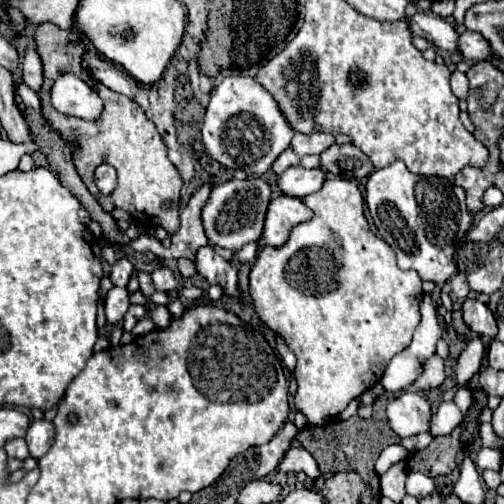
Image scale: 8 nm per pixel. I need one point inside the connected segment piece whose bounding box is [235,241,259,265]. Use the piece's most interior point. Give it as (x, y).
(247, 254)

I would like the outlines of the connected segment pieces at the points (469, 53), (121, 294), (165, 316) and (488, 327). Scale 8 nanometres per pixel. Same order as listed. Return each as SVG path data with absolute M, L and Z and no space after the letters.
M465 31L459 37L459 51L465 59L471 59L471 61L483 61L491 57L489 41L485 41L485 37L475 31Z
M125 287L109 289L109 293L105 297L105 313L107 313L107 321L111 325L115 325L123 319L123 315L127 313L127 307L129 307L129 291Z
M153 303L149 309L151 309L151 315L153 315L153 323L155 323L157 327L167 327L167 325L169 325L171 313L167 311L167 307Z
M465 299L463 303L463 319L471 327L471 331L485 335L485 337L495 337L497 335L497 323L491 313L491 309L481 303L479 299Z

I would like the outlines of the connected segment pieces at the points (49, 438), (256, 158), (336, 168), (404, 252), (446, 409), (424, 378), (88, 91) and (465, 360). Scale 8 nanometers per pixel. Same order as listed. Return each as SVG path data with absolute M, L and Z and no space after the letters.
M45 419L33 421L31 427L27 429L25 441L27 441L27 447L29 447L29 455L33 459L41 459L53 443L53 425L51 425L51 421L45 421Z
M229 75L215 87L205 111L201 133L205 149L215 161L231 169L263 175L279 153L289 147L295 129L287 125L287 117L283 117L279 103L271 97L271 93L267 93L267 89L263 89L263 85L259 85L253 77Z
M333 143L319 155L321 167L333 175L345 175L347 179L363 179L373 171L371 161L355 145Z
M395 161L383 169L375 169L367 177L365 185L365 203L369 207L371 219L377 225L379 235L389 243L389 247L395 251L399 267L401 269L415 269L423 281L433 281L437 285L443 285L447 279L451 279L457 273L457 265L453 261L455 249L465 237L467 229L471 227L471 213L465 205L465 191L457 187L453 181L443 177L425 177L425 175L413 175L405 167L405 163Z
M453 401L451 403L441 403L437 413L431 419L431 435L451 433L461 421L463 421L463 413L459 411L459 407Z
M435 353L433 357L429 357L429 359L423 363L423 369L421 369L419 377L415 379L415 385L413 385L413 389L427 393L429 389L435 389L435 387L439 387L443 381L445 381L443 359L441 359L441 357Z
M65 73L55 81L51 103L57 111L81 119L97 119L103 111L103 101L97 91L73 73Z
M477 337L467 343L467 347L461 351L457 359L457 367L455 367L457 387L463 387L479 371L481 359L483 359L483 341Z

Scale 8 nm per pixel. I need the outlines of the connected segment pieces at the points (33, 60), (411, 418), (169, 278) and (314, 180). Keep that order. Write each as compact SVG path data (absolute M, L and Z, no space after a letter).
M33 45L27 47L27 53L25 53L25 59L23 59L23 65L21 65L21 77L27 83L27 87L33 89L35 93L41 89L43 65L41 65L41 57L35 51Z
M401 391L387 405L387 419L399 437L429 431L431 407L425 395L415 391Z
M167 267L155 269L155 271L151 273L151 277L153 277L153 283L155 283L157 291L171 291L171 289L177 287L177 281L175 281L173 271L167 269Z
M291 167L283 175L279 175L279 189L285 195L303 199L305 195L311 195L321 189L325 181L325 173L321 167L317 169L305 169L305 167Z

